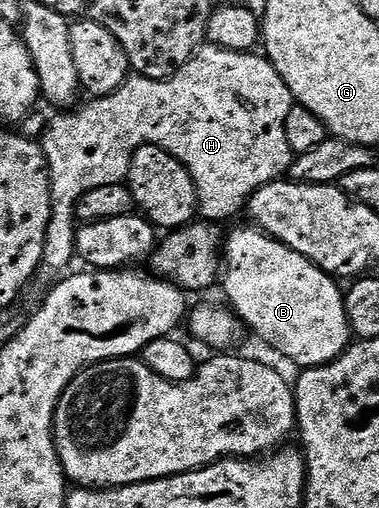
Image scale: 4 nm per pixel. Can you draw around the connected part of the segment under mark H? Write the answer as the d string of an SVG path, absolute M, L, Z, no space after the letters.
M204 46L170 80L151 80L132 74L121 88L114 90L114 94L98 96L87 102L89 104L81 103L75 110L56 114L42 139L48 176L52 179L52 213L44 243L45 269L53 268L63 273L63 268L77 259L77 202L88 191L100 186L125 183L132 155L141 144L153 144L166 150L188 168L196 187L198 216L204 222L221 222L239 212L241 215L248 207L248 199L262 186L281 179L294 159L290 142L286 142L286 114L290 114L294 103L292 95L278 70L255 51L231 52L225 48Z

